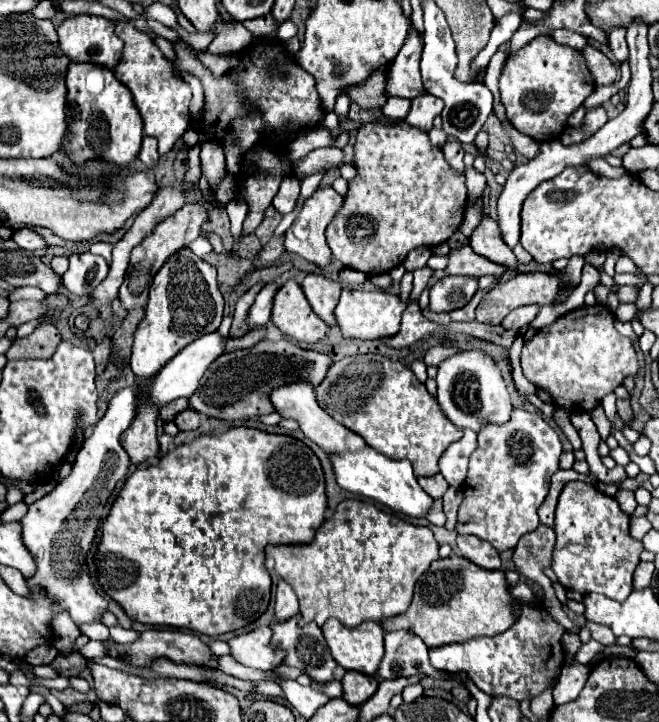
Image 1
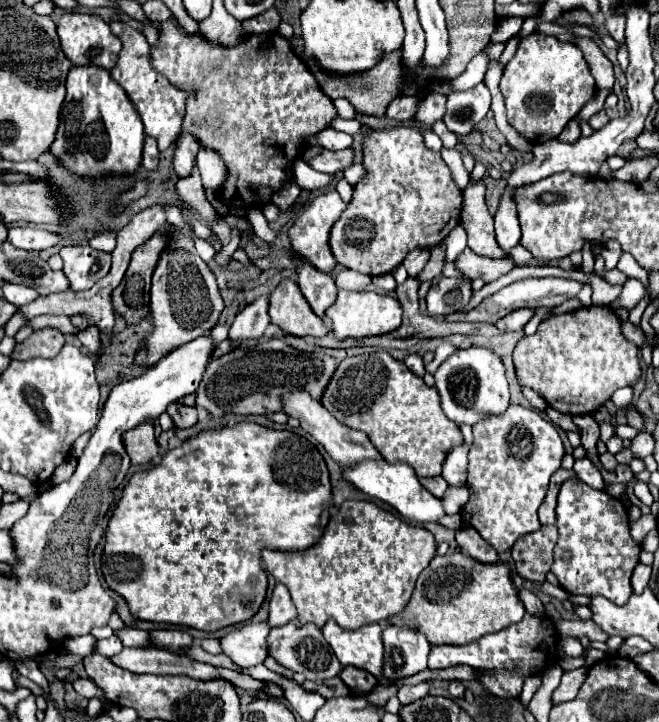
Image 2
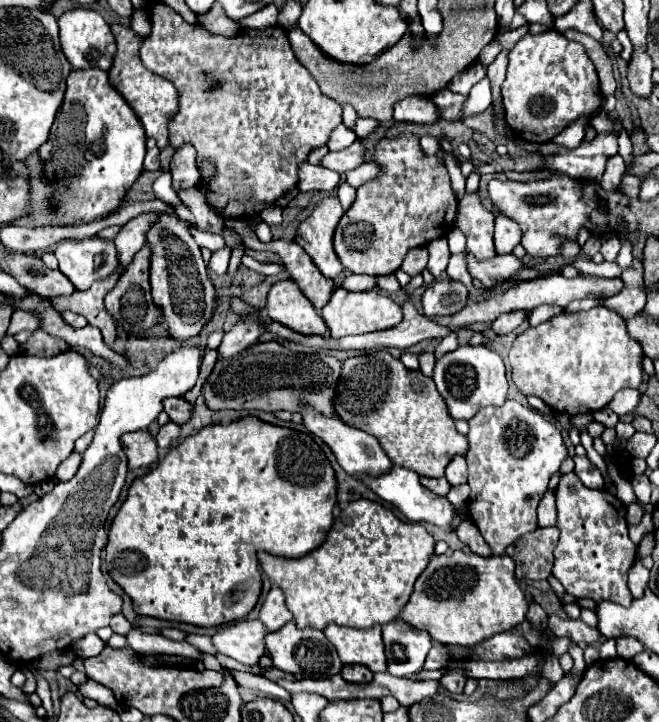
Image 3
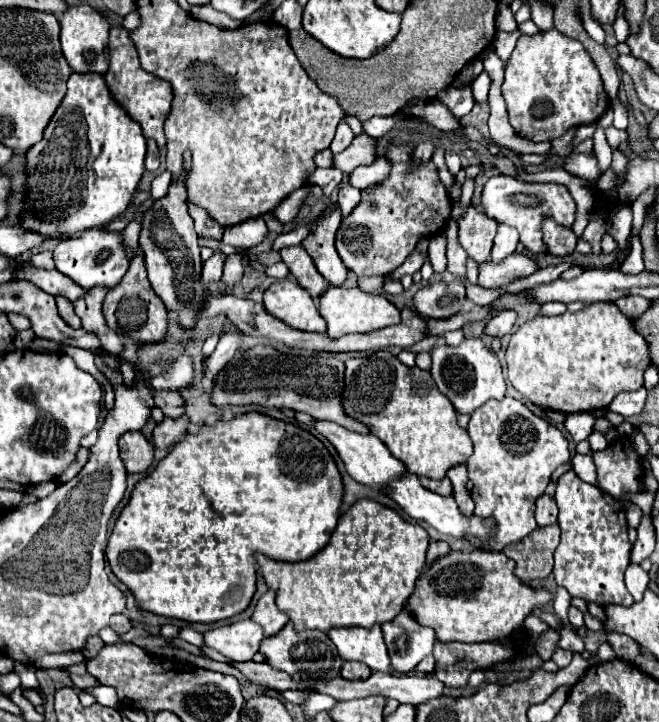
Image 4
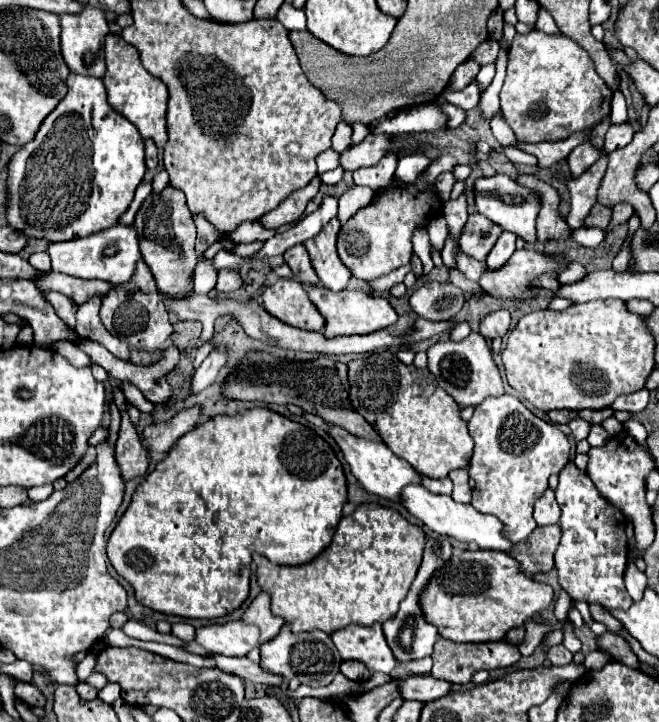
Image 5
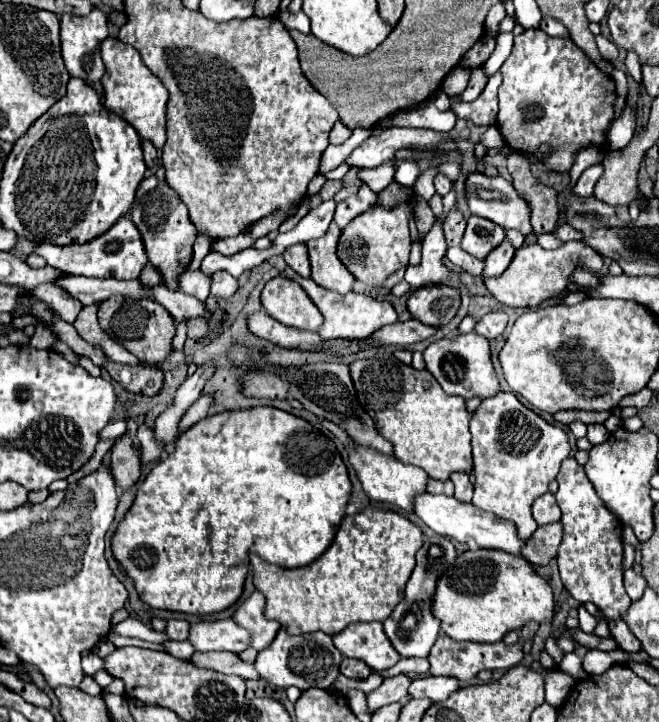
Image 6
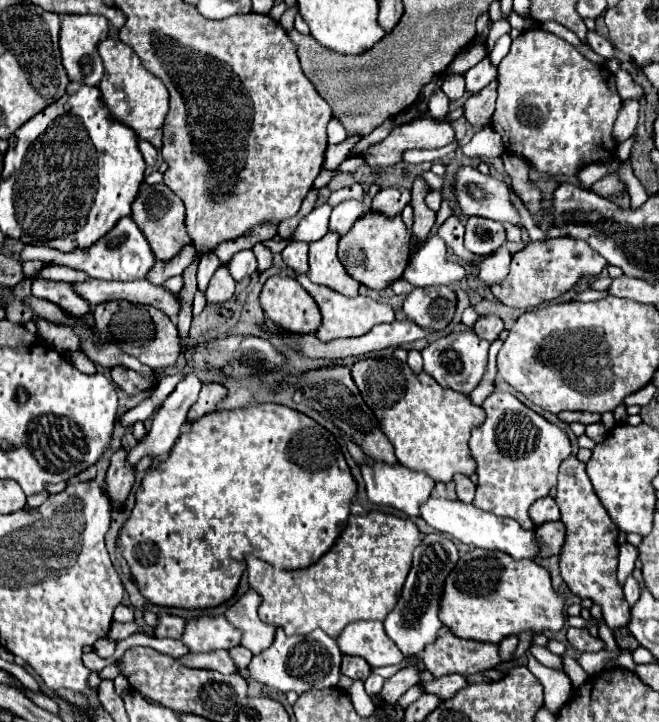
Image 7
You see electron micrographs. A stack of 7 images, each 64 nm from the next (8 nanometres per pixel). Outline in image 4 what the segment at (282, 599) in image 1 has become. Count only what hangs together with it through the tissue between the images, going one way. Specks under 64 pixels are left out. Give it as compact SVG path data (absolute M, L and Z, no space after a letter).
M268 590L258 600L258 606L256 606L254 614L252 614L252 620L256 620L264 628L266 636L274 636L276 632L280 632L286 626L286 622L290 618L284 616L282 610L278 610L278 606L276 606L276 592Z

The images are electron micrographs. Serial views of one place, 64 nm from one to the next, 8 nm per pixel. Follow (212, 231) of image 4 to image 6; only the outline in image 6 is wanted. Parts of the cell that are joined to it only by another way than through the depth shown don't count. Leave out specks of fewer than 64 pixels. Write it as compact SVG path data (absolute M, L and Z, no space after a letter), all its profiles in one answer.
M198 234L198 238L196 238L196 242L194 242L193 245L193 259L190 263L190 266L188 268L188 271L194 271L197 270L202 262L202 258L210 252L210 248L212 248L212 238L208 236L208 234Z

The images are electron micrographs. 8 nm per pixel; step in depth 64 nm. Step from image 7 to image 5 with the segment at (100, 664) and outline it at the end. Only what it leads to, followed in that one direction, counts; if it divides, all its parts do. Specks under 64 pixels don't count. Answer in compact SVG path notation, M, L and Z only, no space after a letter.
M89 652L86 657L77 664L76 674L79 681L85 681L92 673L95 672L94 666L96 665L96 654Z

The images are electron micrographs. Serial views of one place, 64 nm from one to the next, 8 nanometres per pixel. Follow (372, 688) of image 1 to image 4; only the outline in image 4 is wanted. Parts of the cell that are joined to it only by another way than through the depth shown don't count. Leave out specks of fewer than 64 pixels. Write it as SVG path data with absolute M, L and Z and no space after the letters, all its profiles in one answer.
M344 662L344 666L342 666L342 678L346 678L346 680L366 680L370 674L372 672L366 664Z

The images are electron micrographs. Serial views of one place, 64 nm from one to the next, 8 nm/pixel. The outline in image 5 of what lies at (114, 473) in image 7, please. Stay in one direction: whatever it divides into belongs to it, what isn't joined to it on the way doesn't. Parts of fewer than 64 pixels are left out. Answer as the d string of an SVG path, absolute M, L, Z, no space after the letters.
M114 388L113 393L115 404L121 414L120 438L116 442L116 462L120 464L124 480L130 480L134 476L146 474L150 458L136 428L130 424L123 392Z

